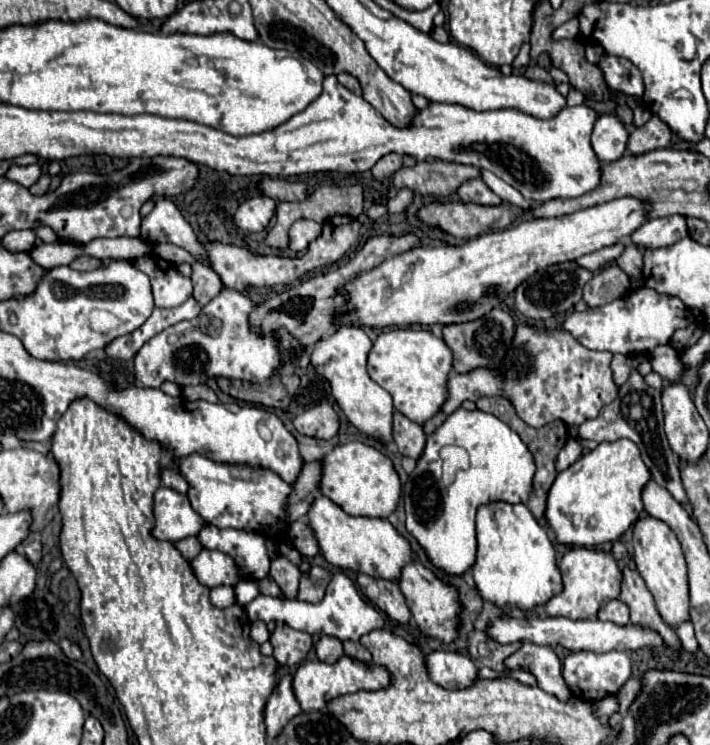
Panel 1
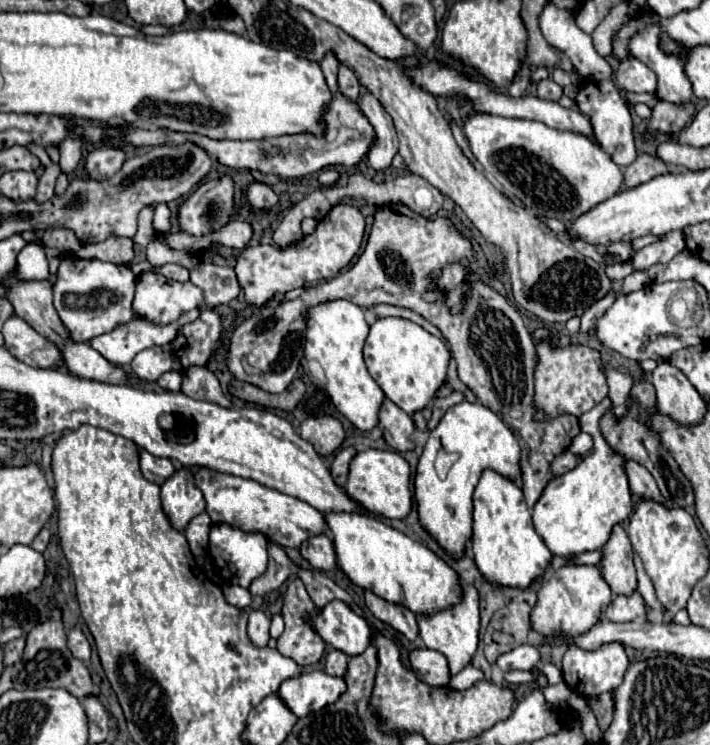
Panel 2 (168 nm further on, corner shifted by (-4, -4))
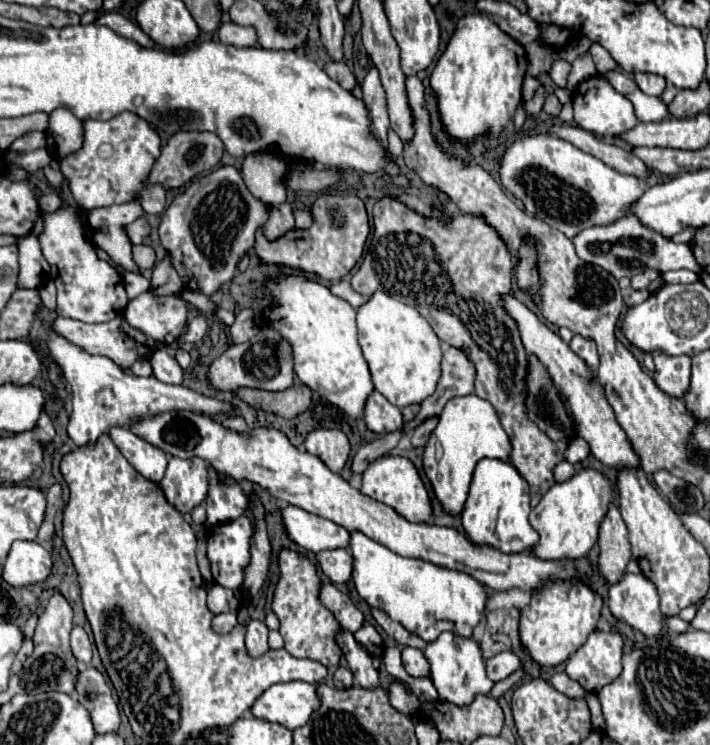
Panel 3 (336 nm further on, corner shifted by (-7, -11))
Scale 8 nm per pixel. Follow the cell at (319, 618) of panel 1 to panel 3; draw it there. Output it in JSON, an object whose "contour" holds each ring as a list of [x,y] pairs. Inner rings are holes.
{"contour":[[[340,631],[336,639],[348,661],[350,671],[354,673],[354,683],[358,683],[364,689],[378,687],[380,681],[378,681],[378,671],[372,665],[372,657],[366,653],[366,649],[360,643],[356,643],[354,635],[350,631]]]}

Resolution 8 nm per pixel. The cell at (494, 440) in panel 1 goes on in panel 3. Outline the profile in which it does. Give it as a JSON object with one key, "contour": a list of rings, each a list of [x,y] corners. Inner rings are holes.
{"contour":[[[474,393],[450,399],[446,403],[444,411],[440,413],[438,425],[430,433],[430,439],[428,439],[426,451],[424,451],[424,471],[434,487],[434,495],[440,499],[440,503],[444,507],[444,511],[450,515],[462,513],[476,463],[482,457],[506,461],[510,449],[512,449],[510,439],[508,439],[506,431],[502,429],[494,407],[486,399],[480,399]]]}

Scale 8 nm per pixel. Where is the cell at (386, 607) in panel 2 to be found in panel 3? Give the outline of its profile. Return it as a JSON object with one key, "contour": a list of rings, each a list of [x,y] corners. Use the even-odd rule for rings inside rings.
{"contour":[[[372,609],[372,617],[376,619],[376,623],[396,641],[396,643],[400,643],[400,645],[404,645],[404,647],[416,647],[416,649],[420,649],[420,651],[424,651],[424,647],[426,647],[426,643],[418,637],[418,635],[412,635],[412,633],[408,633],[400,623],[396,623],[396,621],[392,621],[384,611],[380,611],[380,609]]]}

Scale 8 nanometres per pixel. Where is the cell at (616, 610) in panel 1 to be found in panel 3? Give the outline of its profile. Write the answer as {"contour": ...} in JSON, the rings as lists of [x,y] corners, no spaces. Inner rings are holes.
{"contour":[[[626,573],[618,583],[614,583],[610,587],[610,593],[608,593],[608,607],[610,607],[610,611],[616,619],[622,619],[624,623],[628,623],[630,627],[642,631],[648,637],[656,637],[662,629],[664,615],[658,609],[656,585],[648,577],[644,577],[642,573]]]}

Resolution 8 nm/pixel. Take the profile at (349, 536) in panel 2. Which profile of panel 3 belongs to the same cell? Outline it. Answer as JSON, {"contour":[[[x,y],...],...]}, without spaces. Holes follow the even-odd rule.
{"contour":[[[358,531],[352,533],[350,549],[354,557],[352,579],[360,597],[370,607],[386,611],[390,619],[402,623],[402,627],[414,635],[422,637],[426,631],[426,641],[434,641],[442,631],[446,631],[446,623],[450,621],[456,625],[458,635],[466,629],[466,635],[460,637],[468,637],[468,631],[480,623],[488,595],[474,577],[426,563],[422,559],[402,557]]]}

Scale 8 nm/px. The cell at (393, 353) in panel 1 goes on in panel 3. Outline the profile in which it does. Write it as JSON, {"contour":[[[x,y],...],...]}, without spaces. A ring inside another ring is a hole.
{"contour":[[[376,291],[364,305],[356,309],[356,325],[358,325],[358,341],[368,361],[374,389],[380,391],[392,405],[402,409],[410,403],[422,403],[428,395],[434,393],[436,383],[440,379],[440,361],[442,361],[440,339],[436,337],[428,321],[416,311],[416,307],[396,301],[394,297],[382,291]]]}

